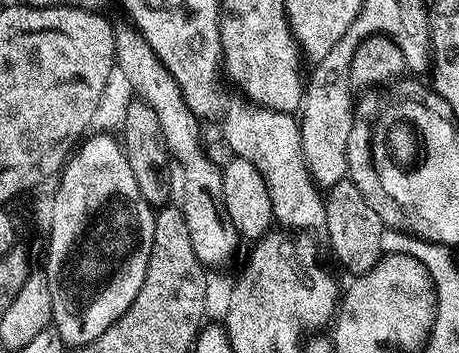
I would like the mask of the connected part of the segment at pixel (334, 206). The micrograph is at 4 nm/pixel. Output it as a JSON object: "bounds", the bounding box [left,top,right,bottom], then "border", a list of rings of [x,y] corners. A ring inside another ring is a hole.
{"bounds":[323,179,385,275],"border":[[[347,179],[327,186],[323,198],[326,209],[323,232],[328,233],[328,245],[332,248],[337,263],[342,268],[349,269],[352,275],[370,271],[385,256],[381,244],[385,226],[378,211],[374,211],[374,207],[366,203],[362,191],[358,191],[358,187],[354,187],[354,183]]]}

